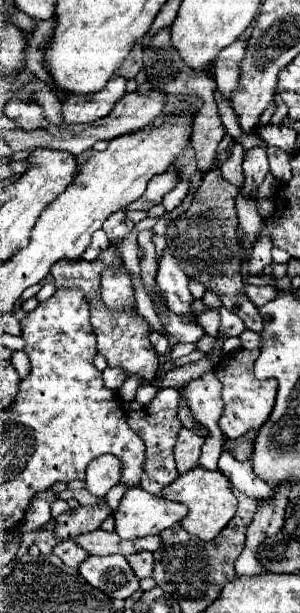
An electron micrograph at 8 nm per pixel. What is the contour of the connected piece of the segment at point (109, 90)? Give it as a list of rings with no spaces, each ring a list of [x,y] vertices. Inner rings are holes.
[[[115,75],[101,91],[87,95],[71,95],[63,103],[63,123],[89,123],[111,113],[113,105],[125,95],[127,79]]]

